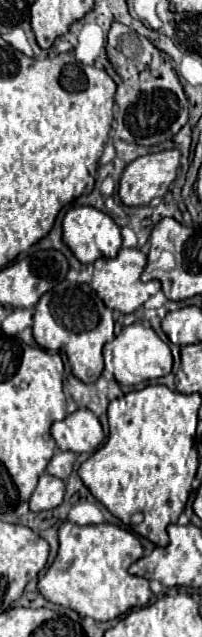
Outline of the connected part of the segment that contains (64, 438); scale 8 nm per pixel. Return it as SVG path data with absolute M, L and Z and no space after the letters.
M77 409L63 421L53 423L51 435L61 451L73 453L93 453L105 437L97 415L89 409Z

